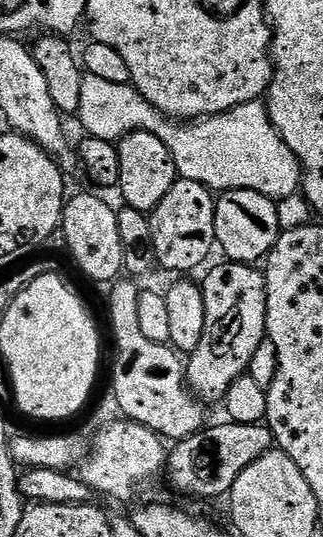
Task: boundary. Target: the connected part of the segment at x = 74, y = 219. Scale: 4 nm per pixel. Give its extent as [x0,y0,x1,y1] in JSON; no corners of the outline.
[61,192,124,285]

